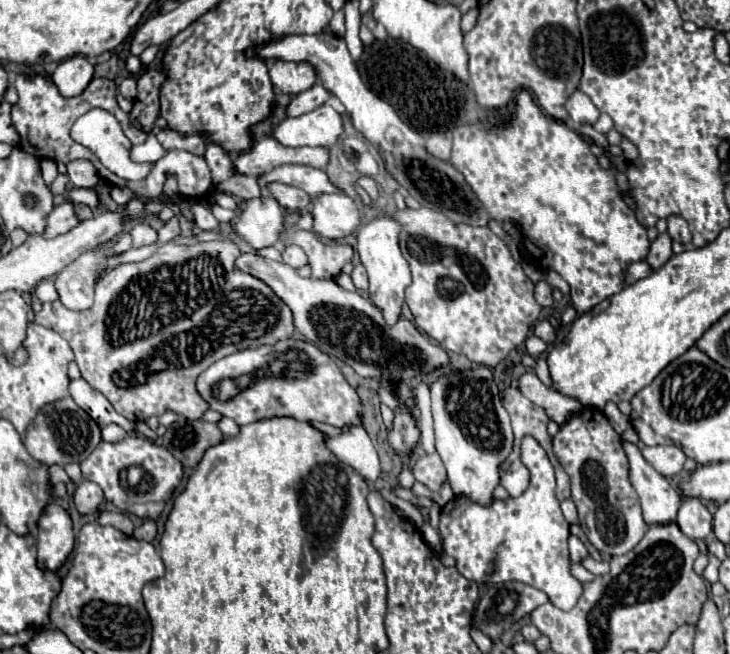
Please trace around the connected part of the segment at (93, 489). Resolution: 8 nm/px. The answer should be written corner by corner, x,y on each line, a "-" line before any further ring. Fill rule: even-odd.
82,482
82,484
76,488
74,502
76,502
76,508
78,508
82,514
96,512
98,506
104,502
104,494
102,494
102,490
100,490
98,484
94,484
94,482

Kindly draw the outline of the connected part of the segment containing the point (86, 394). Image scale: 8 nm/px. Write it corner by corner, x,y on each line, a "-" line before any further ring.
84,378
70,380
70,386
68,388
70,388
70,396
74,398
74,402
82,410
86,410
100,424
100,428
104,428
106,424
112,424
114,422
114,424
122,426
128,434
134,432
136,422
134,420
128,420
128,418
124,418
120,414
116,414
116,410
112,408
112,404
100,392
96,392

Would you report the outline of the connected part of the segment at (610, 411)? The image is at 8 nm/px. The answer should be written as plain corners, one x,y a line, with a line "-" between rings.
610,402
610,404
604,408
604,414
608,416
612,428
614,428
618,434
622,434
622,432
626,432
626,430
630,428
630,418
624,416
614,402

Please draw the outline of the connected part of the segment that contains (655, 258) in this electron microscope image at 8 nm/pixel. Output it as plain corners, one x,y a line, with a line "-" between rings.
658,234
658,238
652,242
650,246
650,254
648,254
648,264
658,270
660,266
664,266
668,262
668,258
672,256
672,238
668,234

